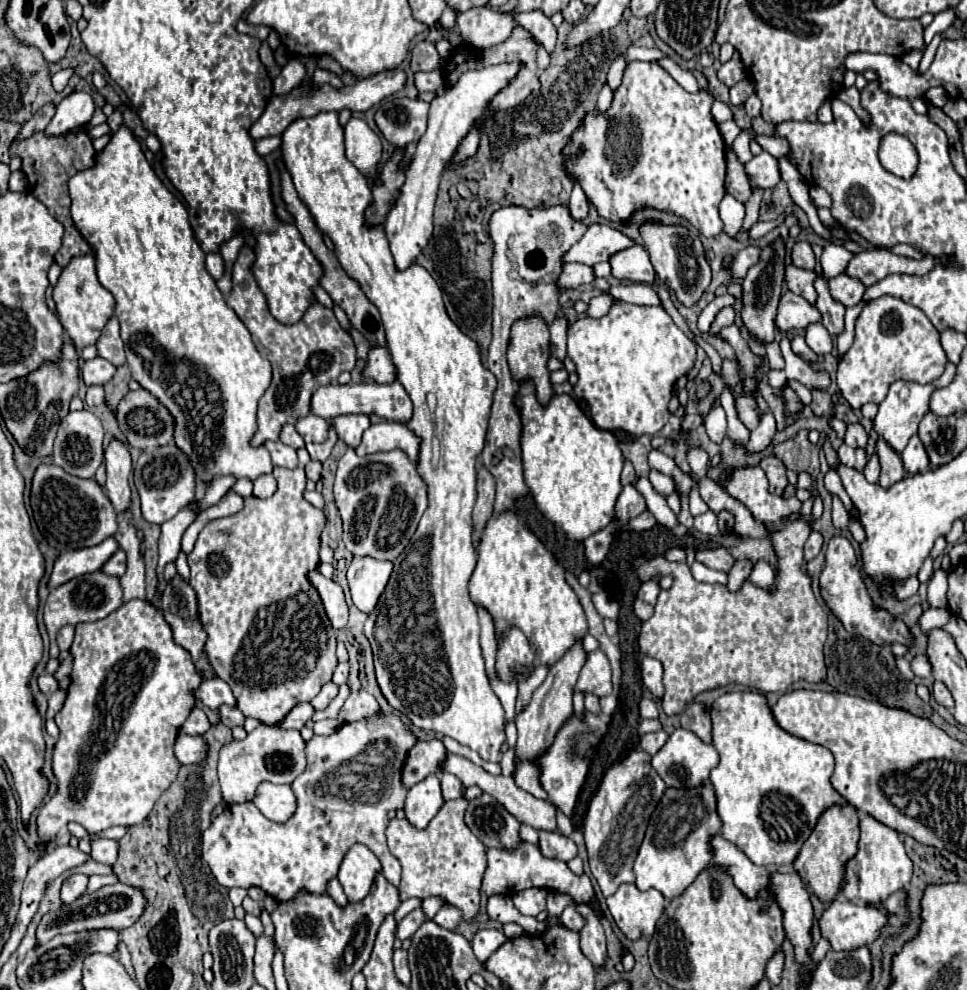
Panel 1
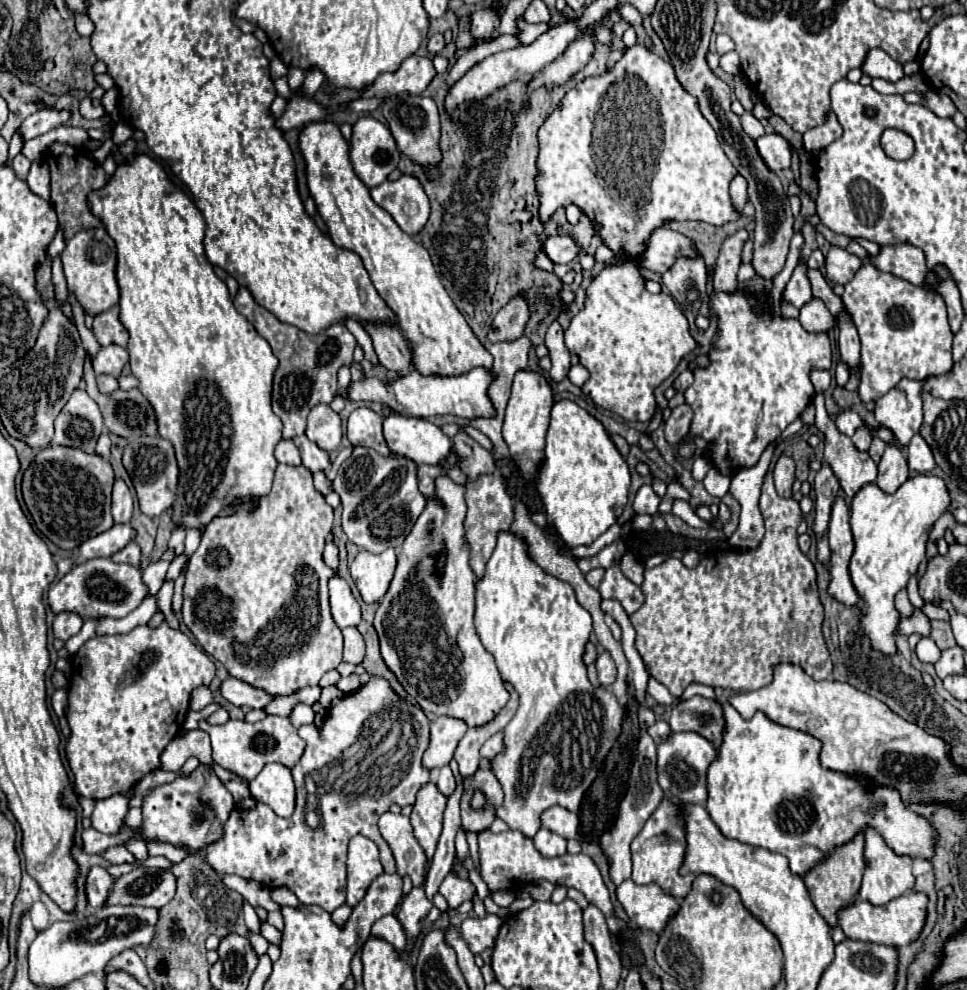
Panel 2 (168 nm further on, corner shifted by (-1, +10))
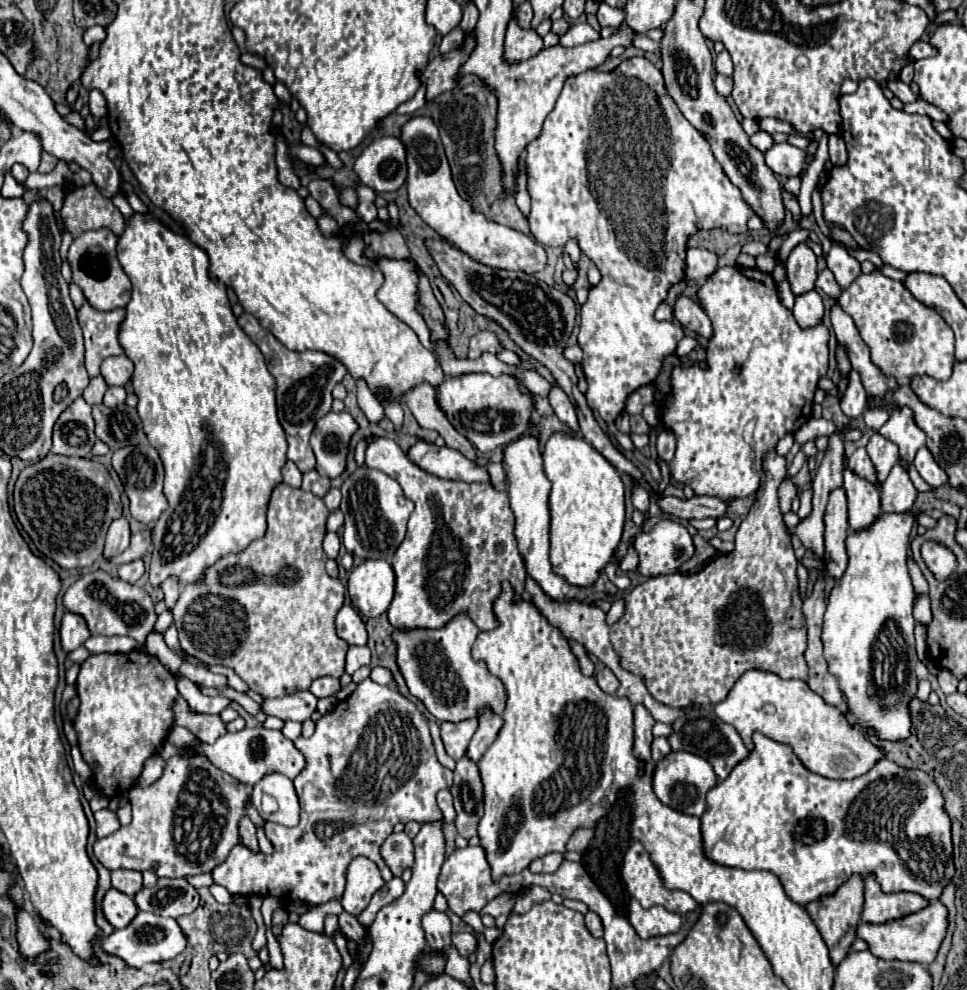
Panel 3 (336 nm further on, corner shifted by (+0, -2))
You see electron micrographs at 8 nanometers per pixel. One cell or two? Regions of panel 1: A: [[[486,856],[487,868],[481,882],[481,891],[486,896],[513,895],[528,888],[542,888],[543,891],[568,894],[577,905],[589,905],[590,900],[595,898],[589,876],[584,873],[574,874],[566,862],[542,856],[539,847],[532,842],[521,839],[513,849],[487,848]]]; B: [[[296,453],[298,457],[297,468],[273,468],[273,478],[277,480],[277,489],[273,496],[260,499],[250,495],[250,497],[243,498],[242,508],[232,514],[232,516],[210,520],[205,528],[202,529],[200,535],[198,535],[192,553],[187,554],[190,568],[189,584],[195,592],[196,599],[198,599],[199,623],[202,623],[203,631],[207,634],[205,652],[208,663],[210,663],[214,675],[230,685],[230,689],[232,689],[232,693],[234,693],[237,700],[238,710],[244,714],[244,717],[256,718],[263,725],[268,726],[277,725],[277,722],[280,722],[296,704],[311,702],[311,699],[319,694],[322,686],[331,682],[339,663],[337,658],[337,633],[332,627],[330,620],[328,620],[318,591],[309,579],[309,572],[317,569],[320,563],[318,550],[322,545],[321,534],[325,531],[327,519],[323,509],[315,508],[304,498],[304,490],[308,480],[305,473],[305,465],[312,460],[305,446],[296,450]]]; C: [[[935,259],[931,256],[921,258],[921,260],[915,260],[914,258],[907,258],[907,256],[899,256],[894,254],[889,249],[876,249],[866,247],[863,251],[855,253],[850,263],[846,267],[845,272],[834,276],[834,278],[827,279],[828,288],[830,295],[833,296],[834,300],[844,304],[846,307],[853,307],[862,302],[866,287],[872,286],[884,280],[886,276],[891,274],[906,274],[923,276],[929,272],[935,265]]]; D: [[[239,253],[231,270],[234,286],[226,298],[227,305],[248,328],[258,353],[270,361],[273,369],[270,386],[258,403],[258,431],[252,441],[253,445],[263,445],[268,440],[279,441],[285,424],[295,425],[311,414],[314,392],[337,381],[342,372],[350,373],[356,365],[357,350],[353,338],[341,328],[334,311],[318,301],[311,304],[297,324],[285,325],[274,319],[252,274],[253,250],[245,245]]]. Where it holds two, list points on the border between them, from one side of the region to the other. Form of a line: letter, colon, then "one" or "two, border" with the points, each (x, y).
A: one
B: one
C: two, border (845, 270), (850, 275), (857, 277), (866, 286)
D: one

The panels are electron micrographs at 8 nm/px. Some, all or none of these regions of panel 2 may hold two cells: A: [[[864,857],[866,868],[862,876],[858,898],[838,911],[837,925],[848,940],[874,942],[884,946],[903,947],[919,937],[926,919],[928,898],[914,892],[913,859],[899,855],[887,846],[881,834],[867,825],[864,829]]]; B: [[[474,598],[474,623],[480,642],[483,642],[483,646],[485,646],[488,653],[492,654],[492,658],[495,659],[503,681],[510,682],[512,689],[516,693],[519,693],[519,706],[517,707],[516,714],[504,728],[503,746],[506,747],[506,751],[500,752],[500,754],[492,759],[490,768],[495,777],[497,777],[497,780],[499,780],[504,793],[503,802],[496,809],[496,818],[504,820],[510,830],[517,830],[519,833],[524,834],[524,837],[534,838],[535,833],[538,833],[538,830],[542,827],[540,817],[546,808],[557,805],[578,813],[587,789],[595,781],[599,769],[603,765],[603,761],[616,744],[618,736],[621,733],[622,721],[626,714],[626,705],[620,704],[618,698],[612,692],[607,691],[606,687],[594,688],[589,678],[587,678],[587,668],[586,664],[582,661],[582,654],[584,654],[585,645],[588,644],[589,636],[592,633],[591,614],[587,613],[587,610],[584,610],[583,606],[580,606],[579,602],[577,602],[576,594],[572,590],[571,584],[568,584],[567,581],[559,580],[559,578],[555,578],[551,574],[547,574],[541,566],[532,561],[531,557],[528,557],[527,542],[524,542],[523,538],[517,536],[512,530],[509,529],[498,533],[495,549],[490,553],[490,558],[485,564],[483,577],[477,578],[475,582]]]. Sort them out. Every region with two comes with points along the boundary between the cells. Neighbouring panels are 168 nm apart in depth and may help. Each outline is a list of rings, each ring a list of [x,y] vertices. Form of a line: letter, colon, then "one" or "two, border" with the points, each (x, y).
A: two, border (911, 890), (909, 889), (881, 905), (872, 904), (868, 900), (858, 898)
B: one

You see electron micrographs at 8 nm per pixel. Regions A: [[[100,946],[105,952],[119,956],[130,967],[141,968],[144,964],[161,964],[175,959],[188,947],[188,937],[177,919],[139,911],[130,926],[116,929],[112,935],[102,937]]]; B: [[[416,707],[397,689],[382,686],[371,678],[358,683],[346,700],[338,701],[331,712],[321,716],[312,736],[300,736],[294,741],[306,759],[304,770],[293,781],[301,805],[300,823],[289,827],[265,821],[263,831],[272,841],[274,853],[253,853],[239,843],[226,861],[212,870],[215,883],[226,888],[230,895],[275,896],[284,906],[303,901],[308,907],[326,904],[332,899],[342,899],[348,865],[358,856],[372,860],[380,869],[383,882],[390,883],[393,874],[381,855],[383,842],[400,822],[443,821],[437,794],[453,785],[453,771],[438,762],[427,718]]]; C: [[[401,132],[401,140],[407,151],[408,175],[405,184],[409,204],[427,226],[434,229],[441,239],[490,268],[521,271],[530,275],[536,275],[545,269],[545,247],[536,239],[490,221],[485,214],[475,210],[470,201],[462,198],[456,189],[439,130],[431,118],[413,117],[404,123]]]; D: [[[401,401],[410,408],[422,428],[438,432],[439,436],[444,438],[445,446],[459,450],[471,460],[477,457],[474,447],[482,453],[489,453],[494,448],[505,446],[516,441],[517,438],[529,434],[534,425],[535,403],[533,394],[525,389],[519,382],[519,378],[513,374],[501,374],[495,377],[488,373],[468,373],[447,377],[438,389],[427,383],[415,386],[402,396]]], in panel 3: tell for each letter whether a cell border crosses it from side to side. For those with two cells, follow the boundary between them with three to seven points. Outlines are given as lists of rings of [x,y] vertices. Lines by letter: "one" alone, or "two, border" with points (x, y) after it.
A: one
B: one
C: one
D: two, border (437, 389), (437, 402), (442, 412), (447, 420), (473, 447)

